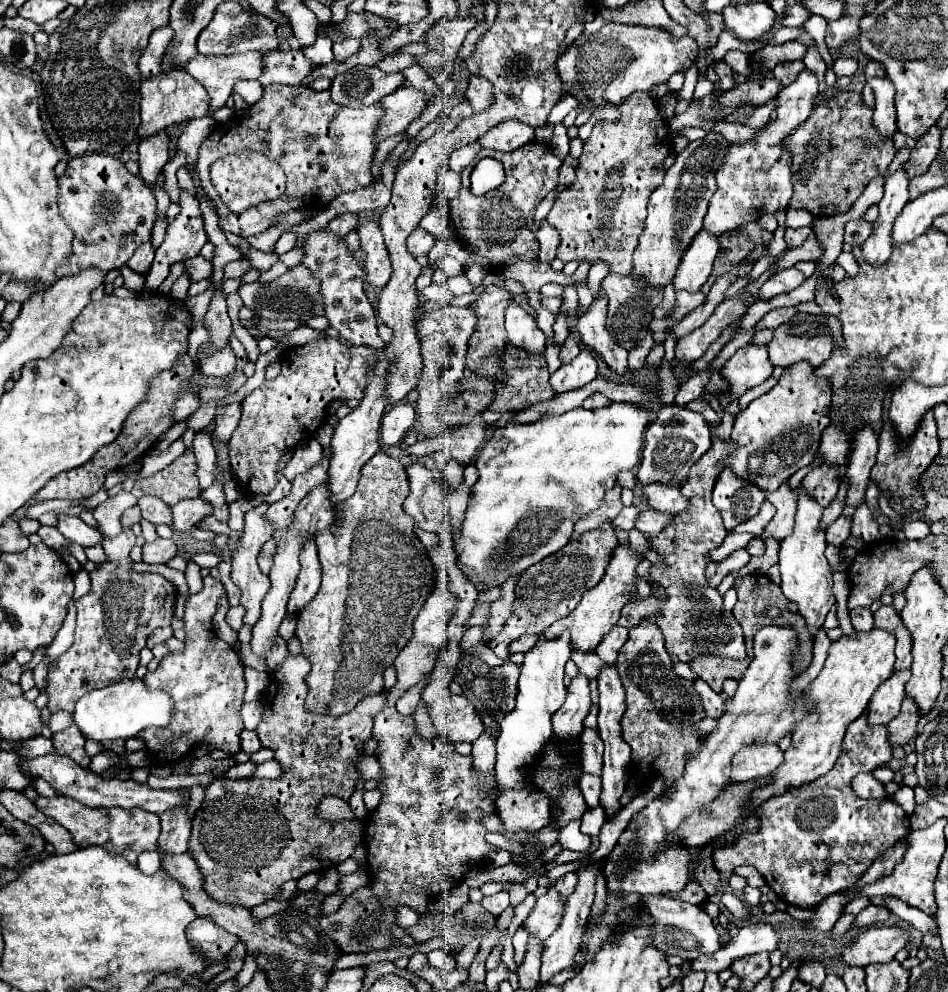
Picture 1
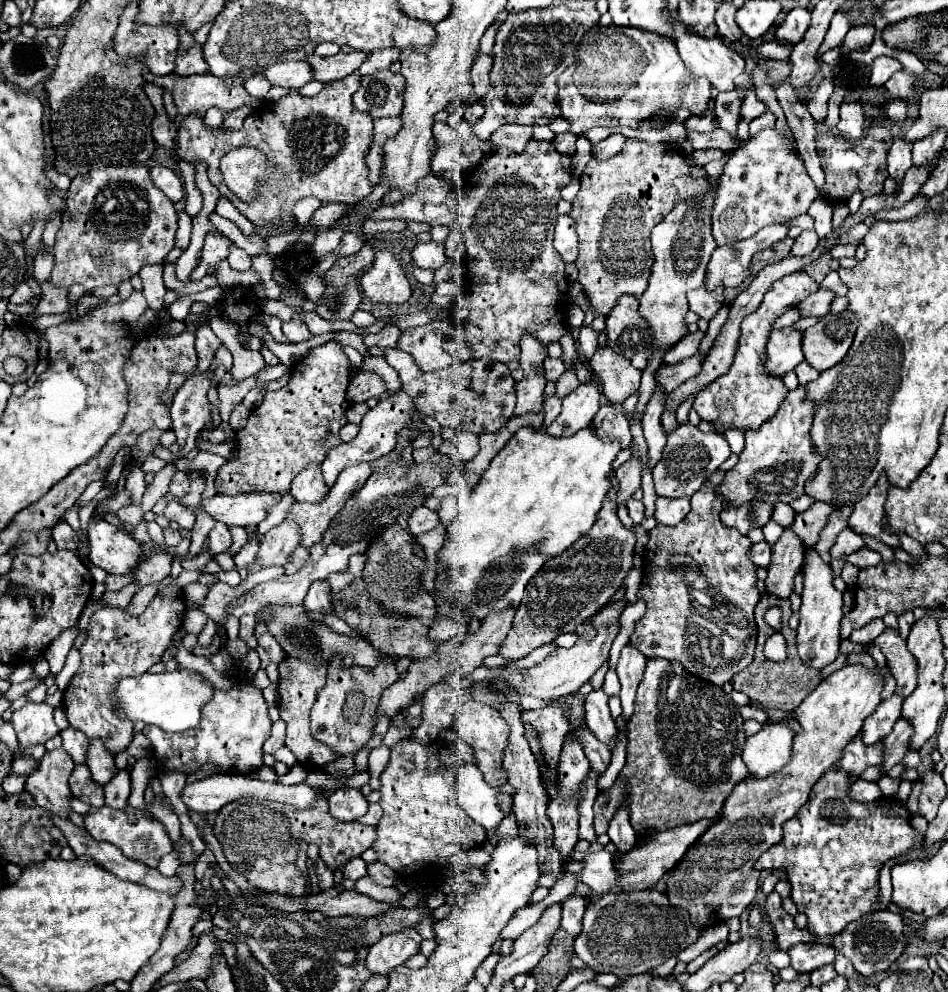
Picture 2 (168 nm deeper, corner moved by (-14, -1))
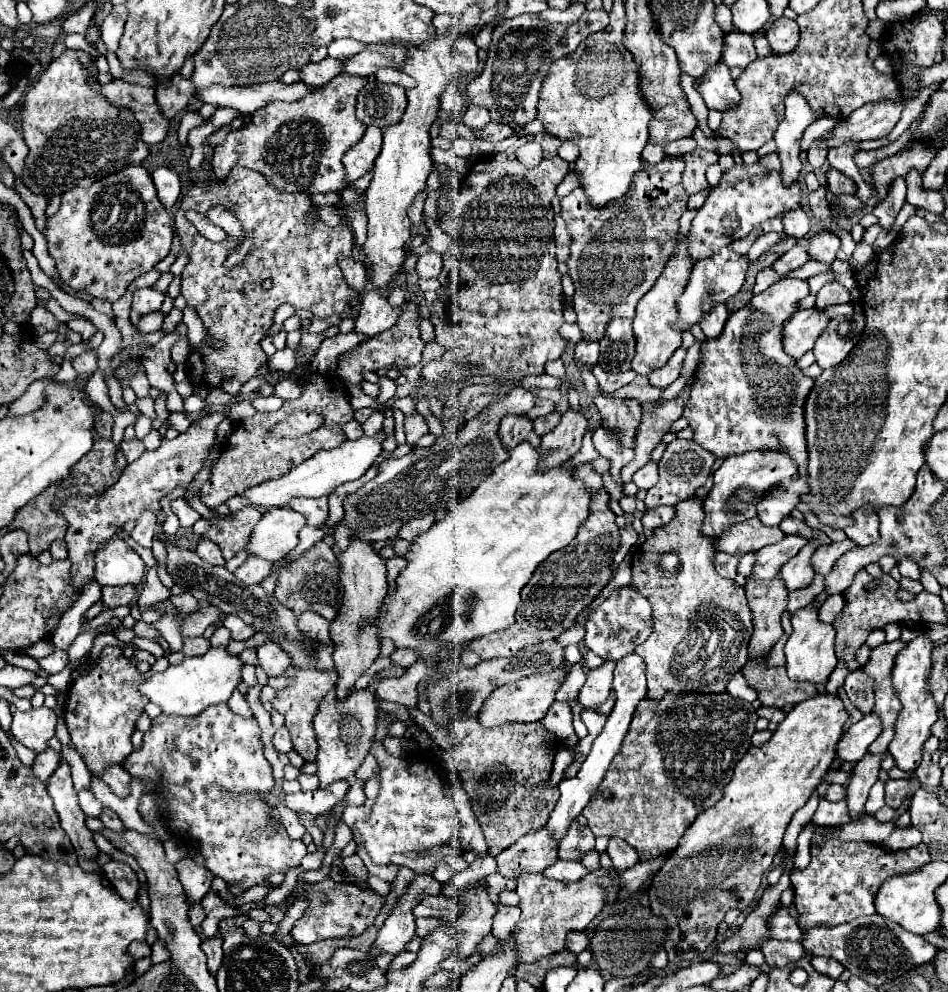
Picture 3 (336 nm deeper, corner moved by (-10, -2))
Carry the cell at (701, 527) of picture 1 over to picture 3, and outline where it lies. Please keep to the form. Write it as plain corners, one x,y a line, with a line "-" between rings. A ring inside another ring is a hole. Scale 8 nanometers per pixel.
690,497
688,501
680,503
676,507
676,515
668,525
662,525
660,529
654,531
652,537
648,537
640,547
634,549
632,553
632,585
636,585
636,589
640,589
640,593
644,593
644,597
650,601
652,605
652,617
654,617
654,631
652,635
636,647
636,653
644,659
646,663
646,677
648,677
648,699
652,701
662,701
662,697
666,693
724,693
728,681
732,679
734,673
740,671
740,665
744,665
744,657
746,657
746,649
748,649
748,637
752,637
752,611
748,609
748,599
744,595
744,587
738,587
734,581
724,579
716,573
712,559
716,555
714,549
714,541
708,541
702,535
702,501
696,497

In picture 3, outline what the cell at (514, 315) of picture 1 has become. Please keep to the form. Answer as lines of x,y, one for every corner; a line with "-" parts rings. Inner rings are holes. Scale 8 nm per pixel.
506,415
500,421
498,435
500,435
500,439
502,439
506,449
512,449
512,447
516,447
522,441
532,443
536,449
540,447
540,437
534,433
532,421
528,417
522,417
522,415
516,415
516,417

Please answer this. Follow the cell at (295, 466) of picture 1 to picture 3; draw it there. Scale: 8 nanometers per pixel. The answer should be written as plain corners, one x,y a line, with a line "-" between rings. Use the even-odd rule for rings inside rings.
318,497
318,499
292,499
290,507
306,517
306,525
310,527
324,527
328,519
328,499

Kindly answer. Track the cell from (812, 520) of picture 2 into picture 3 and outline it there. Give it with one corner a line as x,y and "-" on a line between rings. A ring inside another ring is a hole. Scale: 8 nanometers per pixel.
784,537
784,541
764,547
756,553
754,559
754,571
752,577
756,579
774,579
780,569
806,545
808,541
804,541
804,537

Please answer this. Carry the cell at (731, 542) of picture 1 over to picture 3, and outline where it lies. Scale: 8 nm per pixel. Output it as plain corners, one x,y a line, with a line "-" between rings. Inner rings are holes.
782,279
768,287
764,293
754,295
752,301
742,307
740,311
734,311
724,331
718,339
706,341
700,347
700,367
692,379
690,395
684,401
682,415
688,419
688,425
694,431
694,441
702,445
706,451
710,451
716,459
726,459
730,455
742,455
748,451
780,451
790,455
798,465
798,479
796,481
782,481
780,485
774,485
762,501
756,505
758,519
768,525
776,527
784,517
788,517
798,501
800,495
808,493
808,445
806,445
806,423
804,423
804,405
806,399
814,387
812,377
806,377
802,369
796,367
796,359
792,359
782,345
782,327
784,323
798,311
800,301
810,293
808,281
802,279

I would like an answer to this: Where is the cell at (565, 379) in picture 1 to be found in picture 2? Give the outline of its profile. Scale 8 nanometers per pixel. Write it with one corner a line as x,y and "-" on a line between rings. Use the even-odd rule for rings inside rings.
596,380
582,382
576,390
566,394
560,416
550,426
546,426
548,434
568,436
588,426
600,408
600,398
602,398
602,390

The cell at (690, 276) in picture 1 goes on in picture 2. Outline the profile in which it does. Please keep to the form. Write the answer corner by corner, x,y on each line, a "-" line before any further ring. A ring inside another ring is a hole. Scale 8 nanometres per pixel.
702,286
702,288
696,288
692,292
688,292
688,304
690,304
690,310
696,312
700,318
704,320
710,320
714,318
714,314
722,308
724,304
724,294
722,294
724,288
714,288
712,292

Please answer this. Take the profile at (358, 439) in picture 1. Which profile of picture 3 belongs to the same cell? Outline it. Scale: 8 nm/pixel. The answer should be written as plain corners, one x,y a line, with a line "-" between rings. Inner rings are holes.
270,509
252,529
244,551
248,555
276,563
298,545
298,531
302,527
304,517
300,517
300,513

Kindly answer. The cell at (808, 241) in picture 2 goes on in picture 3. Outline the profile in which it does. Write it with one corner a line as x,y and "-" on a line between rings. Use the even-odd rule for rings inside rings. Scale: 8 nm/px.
798,241
796,247
792,247
788,253
784,253
784,255
772,265
772,269
774,269
778,275
786,277
790,271
802,267
806,261
808,261
808,253
804,253
804,241

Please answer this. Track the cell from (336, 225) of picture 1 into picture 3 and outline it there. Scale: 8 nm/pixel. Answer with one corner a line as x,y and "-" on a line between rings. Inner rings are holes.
342,257
340,259
340,267
342,267
342,273
344,273
350,289
354,289
356,293
362,293
366,289
366,285
368,285
364,265
360,261
356,261
356,259

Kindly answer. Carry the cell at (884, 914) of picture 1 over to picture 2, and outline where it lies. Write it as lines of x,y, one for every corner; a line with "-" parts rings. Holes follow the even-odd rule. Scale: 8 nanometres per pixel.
890,910
870,912
870,914
864,914
860,920
848,924
844,928
844,934
834,938
832,946
836,948
836,952
842,952
860,974
870,976
870,974
888,970
890,964
902,954
904,940
896,940
902,936
902,930
904,930
904,922
898,912
890,912

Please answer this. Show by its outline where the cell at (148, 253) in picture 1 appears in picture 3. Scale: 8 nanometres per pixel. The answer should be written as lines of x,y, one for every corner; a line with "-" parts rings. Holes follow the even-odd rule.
138,289
136,293
134,293
134,301
132,301
132,311
136,311
140,317
144,317
144,315
148,315
148,313
154,313
154,311
158,311
160,309
160,305
162,305
162,301
164,301
164,295
162,293
158,293
158,291
154,291
154,289

